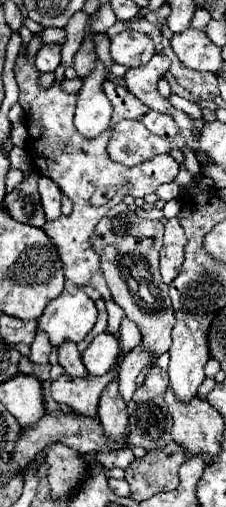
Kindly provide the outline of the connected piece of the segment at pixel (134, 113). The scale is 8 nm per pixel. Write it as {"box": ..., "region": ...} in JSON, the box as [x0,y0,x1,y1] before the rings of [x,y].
{"box":[102,81,174,125],"region":[[[104,81],[102,89],[114,107],[110,125],[118,123],[120,119],[136,119],[142,123],[174,123],[168,115],[162,115],[162,113],[152,111],[146,105],[142,105],[142,101],[138,101],[128,89],[124,89],[120,85]]]}

